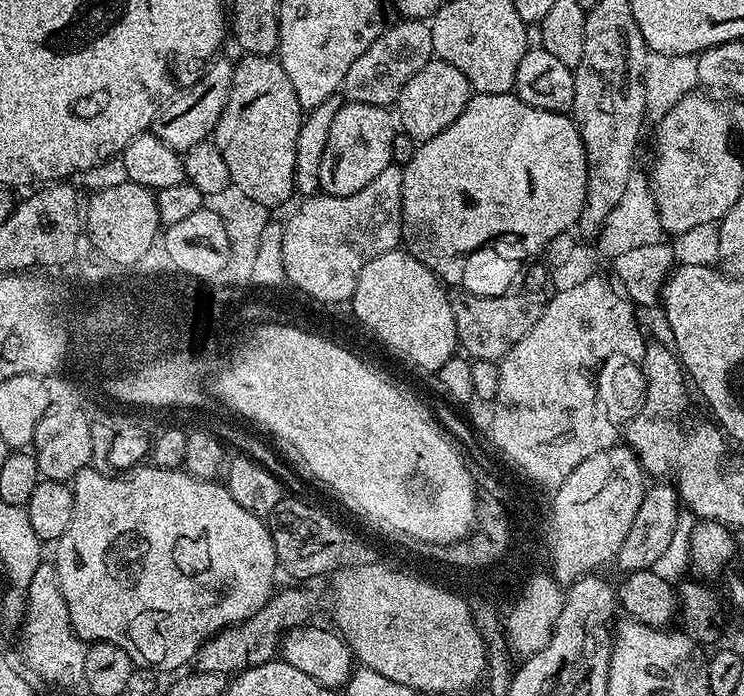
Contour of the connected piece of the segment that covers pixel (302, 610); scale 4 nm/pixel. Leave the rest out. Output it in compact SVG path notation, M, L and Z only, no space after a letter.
M292 587L296 588L284 588L281 592L279 589L272 599L263 604L250 618L246 618L241 624L234 624L230 628L215 632L212 639L205 641L194 659L199 671L239 674L245 668L262 666L266 662L277 659L280 641L283 640L284 635L299 624L307 624L313 619L312 596L304 589L307 587Z

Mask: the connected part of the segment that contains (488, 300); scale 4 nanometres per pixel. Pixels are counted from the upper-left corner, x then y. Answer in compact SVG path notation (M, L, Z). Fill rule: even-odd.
M540 262L529 263L519 287L505 292L503 296L475 296L463 290L452 296L456 339L459 347L472 360L503 360L514 345L522 342L526 334L530 334L530 326L542 318L542 310L546 310L548 301L552 299L554 287L552 288L552 276L548 273L549 265L536 263Z

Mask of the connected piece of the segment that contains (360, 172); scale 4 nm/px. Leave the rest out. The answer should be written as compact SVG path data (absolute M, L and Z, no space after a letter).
M341 103L338 114L334 114L334 126L330 126L326 154L322 154L321 189L329 196L349 196L362 190L362 186L382 174L382 170L392 163L392 139L397 131L393 113L388 108Z

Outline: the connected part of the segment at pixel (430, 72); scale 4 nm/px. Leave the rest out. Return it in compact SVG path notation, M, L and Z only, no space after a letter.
M433 58L428 61L426 66L422 66L422 70L418 70L418 74L414 74L414 78L410 78L410 82L406 82L406 86L402 86L402 94L394 105L395 111L398 113L399 127L410 139L417 142L434 138L434 134L442 134L442 130L446 130L446 126L450 126L450 122L454 122L454 118L458 118L458 114L462 114L462 110L466 110L468 101L472 99L473 95L466 74L462 74L462 70L458 70L458 66L450 66L450 62Z

